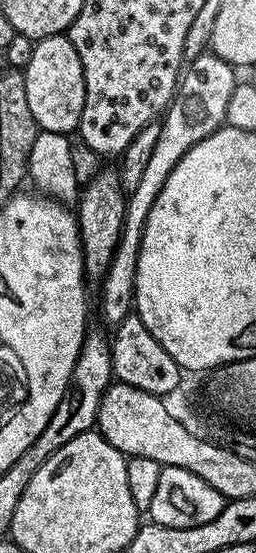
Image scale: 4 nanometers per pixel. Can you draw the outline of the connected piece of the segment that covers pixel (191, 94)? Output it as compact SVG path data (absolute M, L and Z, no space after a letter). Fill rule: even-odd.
M206 52L200 57L190 58L179 78L179 88L175 98L171 100L161 117L161 135L157 135L157 143L153 146L153 156L141 174L137 187L127 193L127 206L121 239L117 243L117 251L113 255L113 263L109 263L109 271L104 275L99 297L103 300L103 317L111 327L120 325L132 312L135 300L135 276L137 275L137 259L143 238L143 228L149 219L149 211L153 211L153 203L157 195L161 195L161 187L165 187L165 179L177 167L177 163L194 147L209 135L224 128L227 120L229 99L237 84L236 66L230 65L213 52Z

